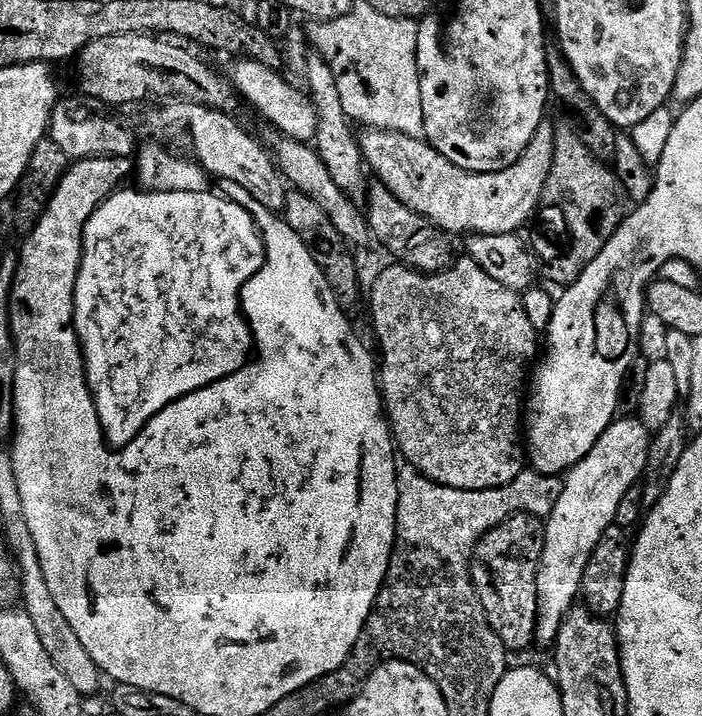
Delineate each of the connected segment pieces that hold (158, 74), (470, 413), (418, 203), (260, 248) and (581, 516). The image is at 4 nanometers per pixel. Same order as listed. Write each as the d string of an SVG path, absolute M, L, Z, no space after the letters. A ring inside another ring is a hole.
M126 34L90 42L78 53L79 91L113 106L140 104L151 96L164 96L160 98L201 104L229 114L239 113L242 100L231 81L227 77L220 77L194 53L171 42L176 43L156 34Z
M461 258L461 260L459 260L460 259L457 259L455 262L449 264L448 267L441 270L441 272L430 273L418 272L415 268L406 268L399 262L392 262L389 263L389 268L384 268L377 274L376 281L372 284L372 328L376 331L377 342L380 343L380 356L378 352L378 383L388 427L392 430L392 439L395 447L398 449L399 455L403 457L407 463L414 465L422 475L430 477L431 480L438 482L442 486L450 486L458 490L490 490L491 488L501 488L510 482L514 482L514 478L518 478L518 474L525 471L526 468L526 452L522 447L522 396L520 400L520 391L522 391L523 388L525 391L526 381L530 376L530 365L537 359L536 340L538 340L538 333L534 330L534 326L530 326L530 318L526 318L526 310L524 309L521 293L502 286L502 282L494 282L494 278L490 278L490 274L486 274L486 270L482 270L482 266L478 266L478 262L467 258Z
M550 124L538 126L534 138L530 138L530 146L526 146L514 166L497 172L467 172L438 154L427 140L381 128L369 128L363 133L365 136L359 137L360 153L371 175L373 172L398 202L410 206L410 210L422 214L422 218L437 224L444 232L473 236L516 234L536 215L550 166L554 166L556 128Z
M151 143L139 149L134 160L134 176L135 179L140 179L142 187L149 188L152 192L122 188L113 192L98 210L94 210L84 227L84 249L74 294L76 336L80 340L80 351L84 353L84 373L88 379L88 389L92 392L92 401L96 403L96 413L100 419L100 428L104 431L104 439L113 450L130 444L163 408L170 406L175 400L222 378L233 376L238 369L249 363L250 353L254 348L252 330L244 319L244 313L240 311L240 295L246 282L250 282L250 278L254 278L254 274L258 274L258 270L262 270L264 265L264 239L260 237L256 219L242 206L230 202L215 191L200 192L210 183L210 177L195 159L183 160L182 157L167 152L163 143Z
M617 418L602 438L594 442L590 454L569 468L563 477L562 498L558 498L558 506L554 506L544 525L544 545L536 582L537 645L555 645L565 616L580 596L580 583L586 574L590 554L594 554L598 542L602 542L606 530L615 525L618 506L626 490L641 483L648 461L649 439L650 433L643 420Z

